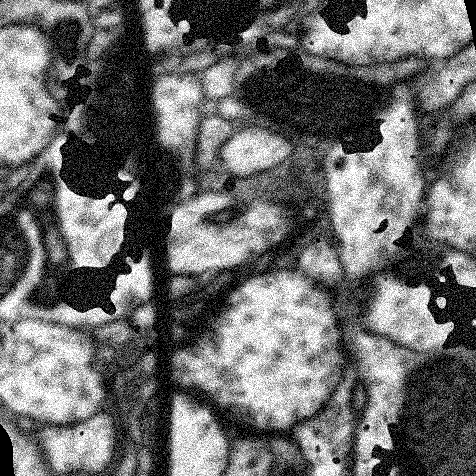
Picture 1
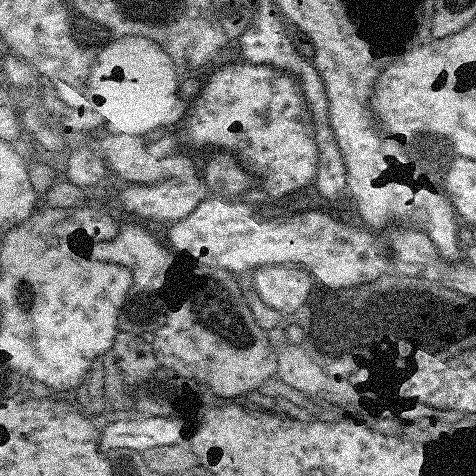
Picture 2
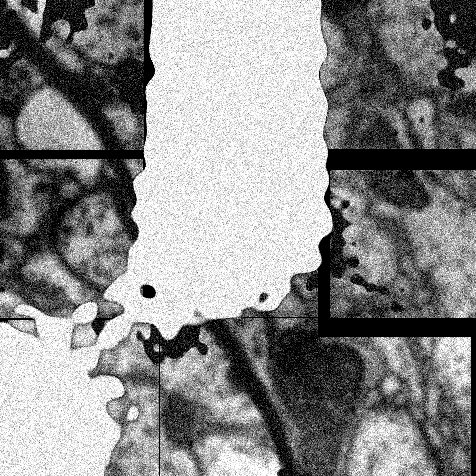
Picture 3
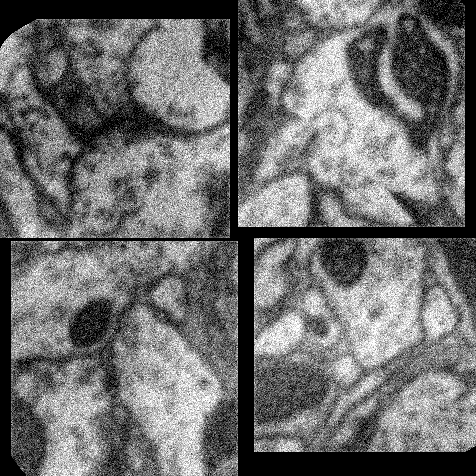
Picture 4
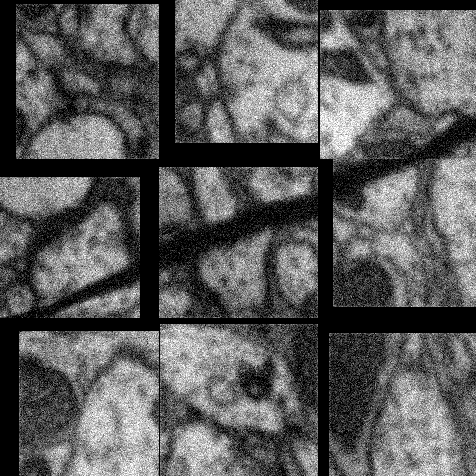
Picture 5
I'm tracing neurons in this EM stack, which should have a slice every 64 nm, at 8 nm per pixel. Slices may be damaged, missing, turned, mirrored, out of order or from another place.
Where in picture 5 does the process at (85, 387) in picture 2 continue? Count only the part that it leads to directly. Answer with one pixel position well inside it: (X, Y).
(407, 120)

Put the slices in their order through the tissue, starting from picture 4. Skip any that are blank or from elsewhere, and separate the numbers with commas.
4, 1, 5, 2, 3

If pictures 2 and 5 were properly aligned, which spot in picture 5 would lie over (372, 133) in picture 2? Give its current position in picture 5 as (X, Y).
(149, 359)

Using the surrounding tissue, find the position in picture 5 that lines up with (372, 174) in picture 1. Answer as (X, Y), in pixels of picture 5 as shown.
(252, 383)

